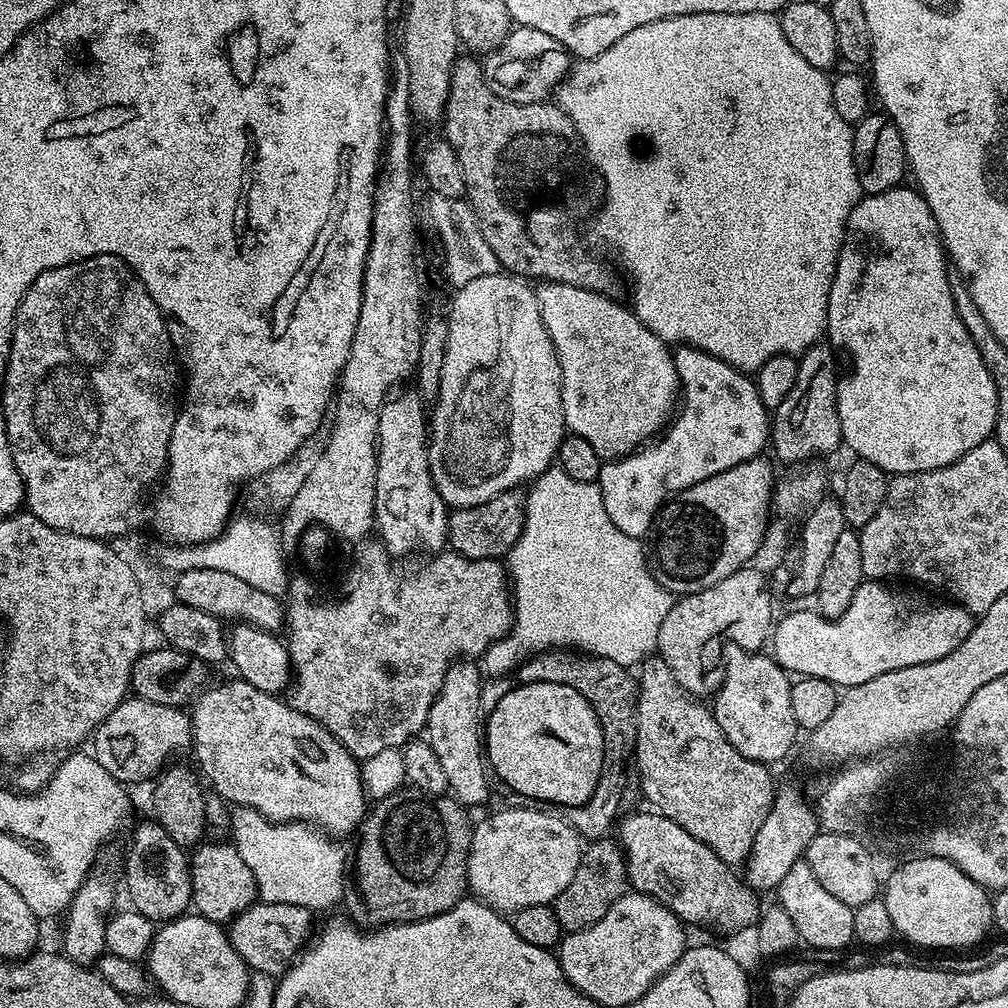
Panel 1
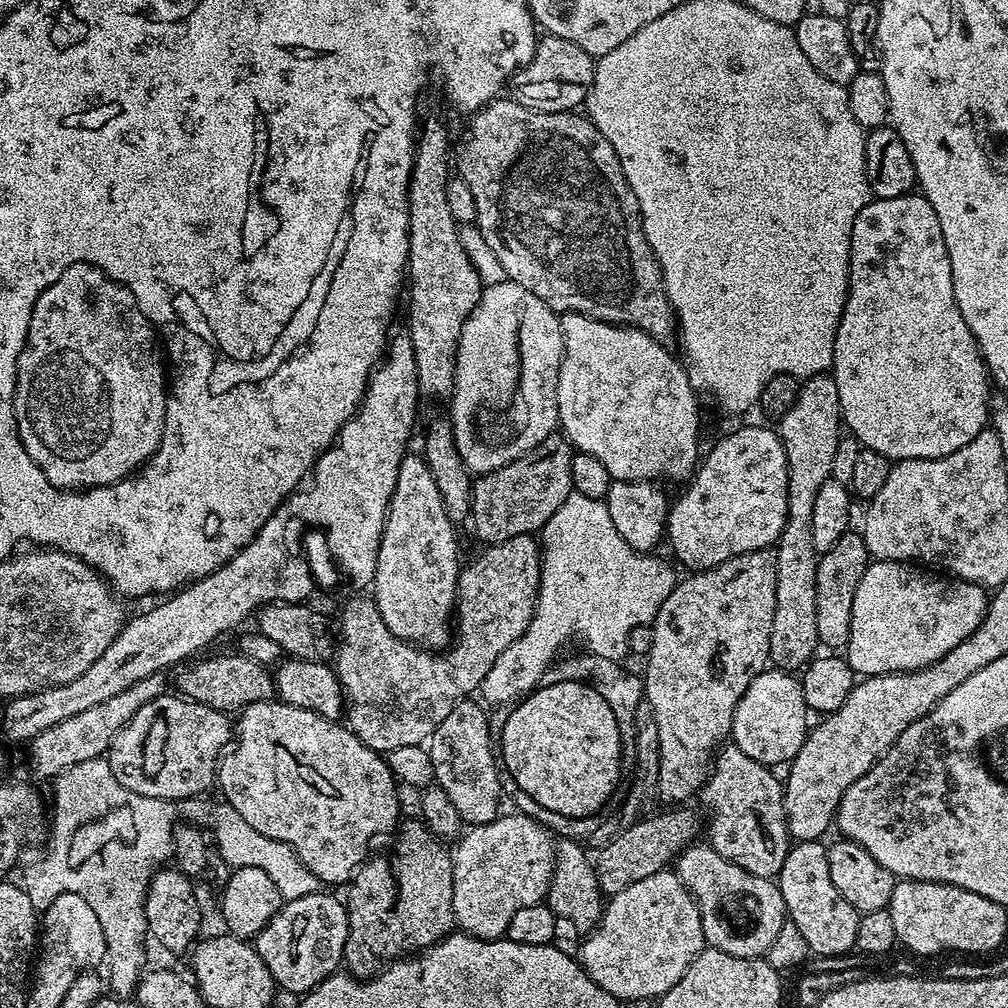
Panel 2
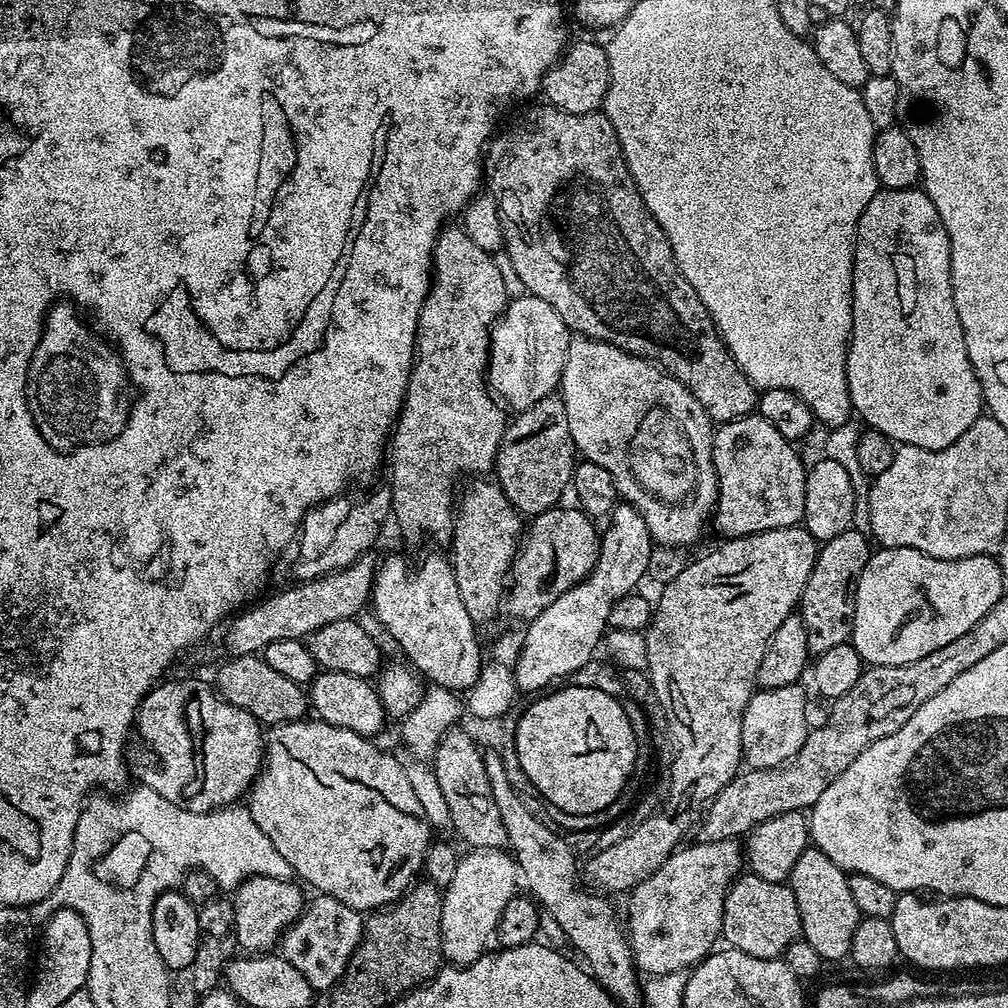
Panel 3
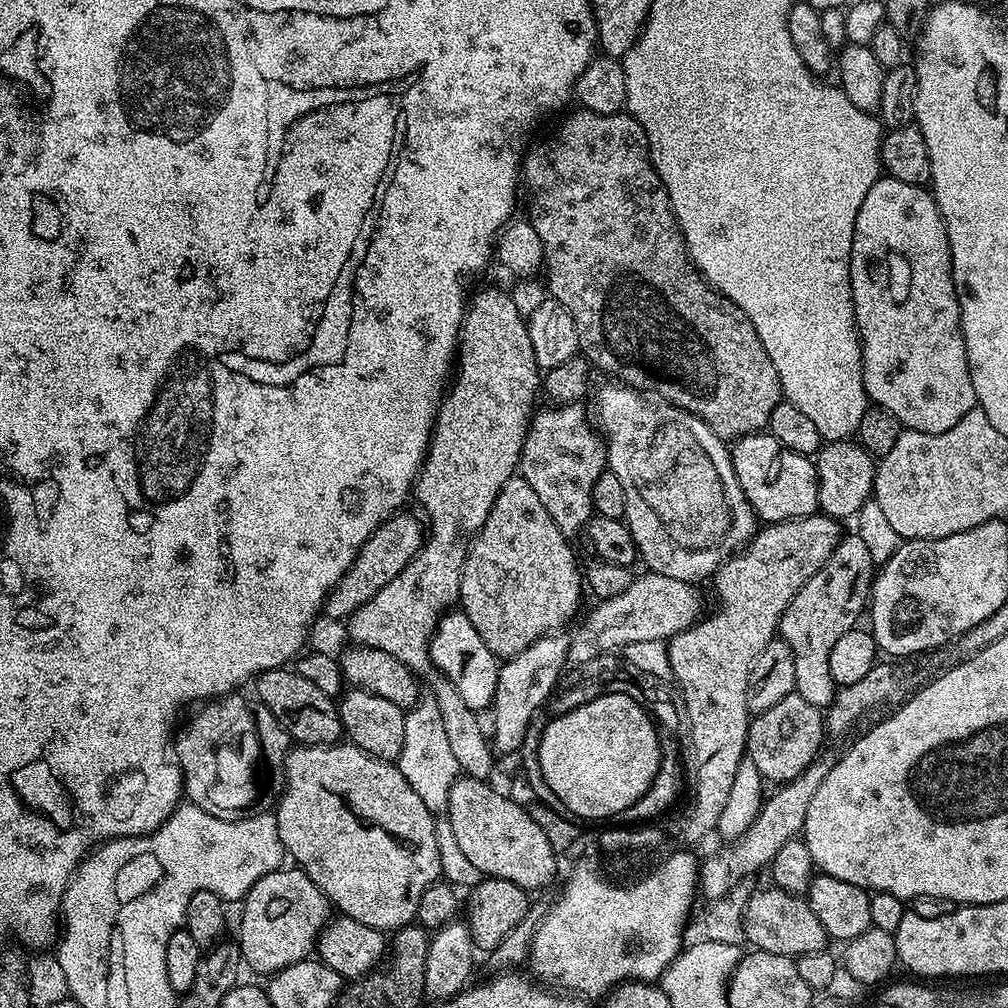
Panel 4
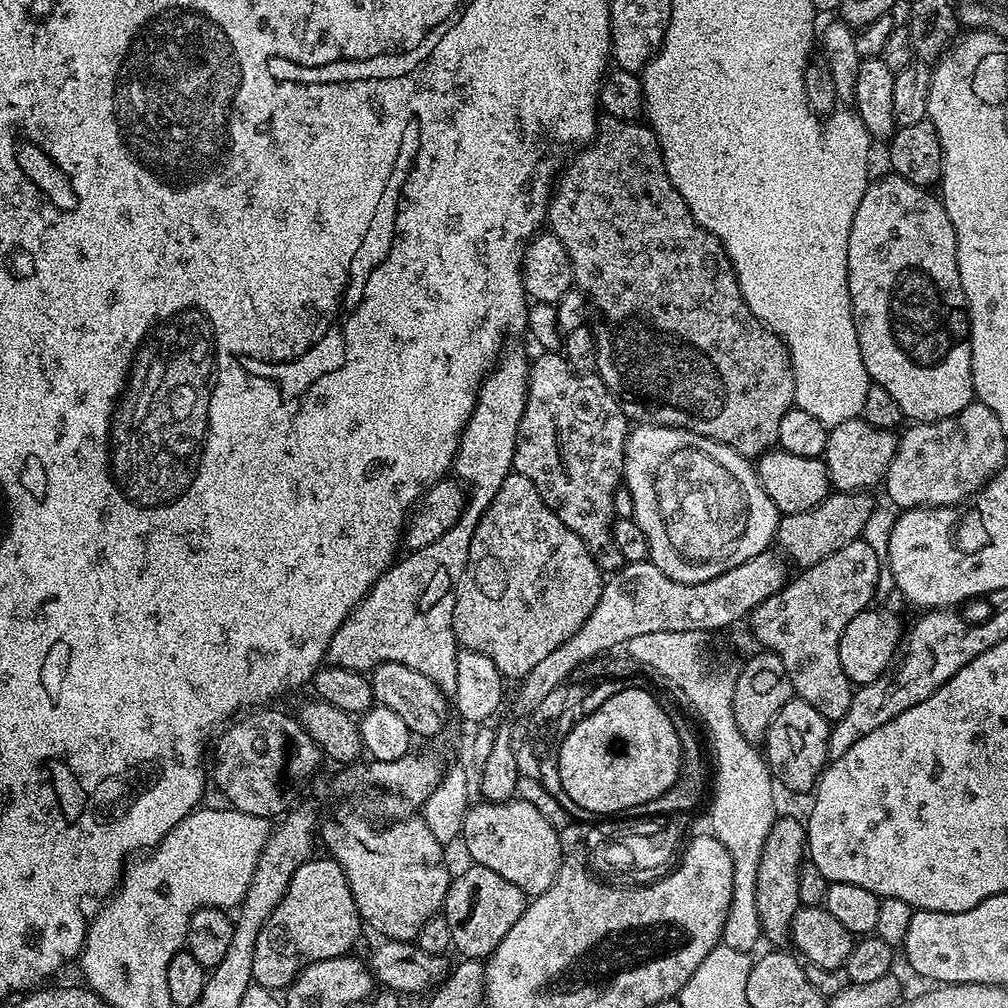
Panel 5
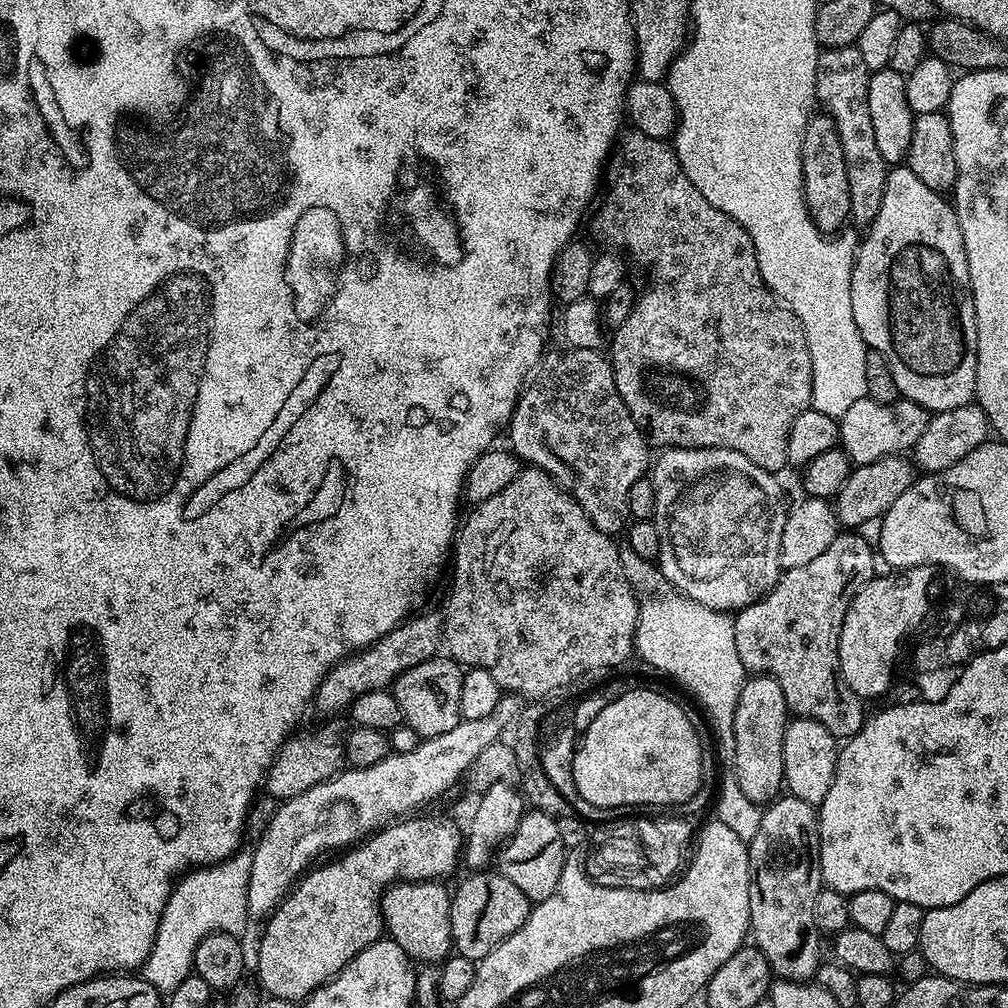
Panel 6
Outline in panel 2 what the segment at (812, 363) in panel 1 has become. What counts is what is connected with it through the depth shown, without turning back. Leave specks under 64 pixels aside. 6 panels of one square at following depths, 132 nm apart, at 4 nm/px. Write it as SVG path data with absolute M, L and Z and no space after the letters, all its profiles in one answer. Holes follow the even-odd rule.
M831 374L807 377L801 383L800 393L794 402L794 406L790 406L790 410L786 410L786 414L779 417L778 424L780 424L778 435L786 450L788 494L786 496L786 526L782 526L780 536L774 545L776 593L774 594L774 626L770 626L770 654L768 659L779 671L796 674L814 659L820 644L818 638L818 586L816 585L820 556L814 546L812 526L814 501L818 498L818 490L822 490L822 486L832 475L835 451L838 450L842 439L842 417L840 415L836 379Z

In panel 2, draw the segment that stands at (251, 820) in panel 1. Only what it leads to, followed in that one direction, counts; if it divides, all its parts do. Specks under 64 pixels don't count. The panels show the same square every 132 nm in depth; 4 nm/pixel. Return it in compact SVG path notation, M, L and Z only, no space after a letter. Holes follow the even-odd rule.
M220 802L220 805L209 814L208 820L216 831L215 847L229 867L235 870L254 866L258 870L266 870L270 882L278 886L281 901L303 898L308 894L321 891L322 885L319 878L296 857L291 844L283 844L274 838L266 838L258 834L258 830L254 830L254 826L250 826L250 822L246 822L246 818L242 818L242 814L238 814L238 810L231 808L227 802Z

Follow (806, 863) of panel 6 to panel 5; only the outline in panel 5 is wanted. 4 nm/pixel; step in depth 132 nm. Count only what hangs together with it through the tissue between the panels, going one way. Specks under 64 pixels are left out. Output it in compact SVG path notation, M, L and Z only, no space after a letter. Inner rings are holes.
M781 815L774 822L770 834L766 834L766 844L762 846L762 862L758 862L758 918L765 937L773 940L773 945L789 939L790 925L794 914L801 908L798 896L800 869L806 860L808 833L803 819Z

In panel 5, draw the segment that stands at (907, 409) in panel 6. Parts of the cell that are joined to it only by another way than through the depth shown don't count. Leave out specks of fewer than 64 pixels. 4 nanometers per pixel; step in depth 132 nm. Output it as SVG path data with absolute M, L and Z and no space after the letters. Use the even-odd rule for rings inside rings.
M863 418L831 425L822 457L828 468L828 483L838 492L868 492L888 473L896 453L898 436L891 428L870 426Z

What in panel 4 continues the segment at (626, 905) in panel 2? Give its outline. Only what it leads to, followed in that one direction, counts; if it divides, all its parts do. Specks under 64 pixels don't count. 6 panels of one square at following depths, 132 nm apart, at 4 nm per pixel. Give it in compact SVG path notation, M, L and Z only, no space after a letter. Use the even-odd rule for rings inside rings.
M821 754L815 760L798 774L798 778L788 781L786 784L779 785L776 793L769 795L764 803L760 805L760 812L754 818L754 822L736 840L731 841L721 852L716 852L708 861L700 864L700 883L699 891L708 902L713 902L727 896L728 891L732 889L733 884L743 881L744 876L751 872L756 872L759 868L767 869L772 863L774 854L786 846L786 842L797 839L803 833L804 823L806 822L806 810L810 810L810 798L822 786L822 781L830 770L834 770L837 757Z

